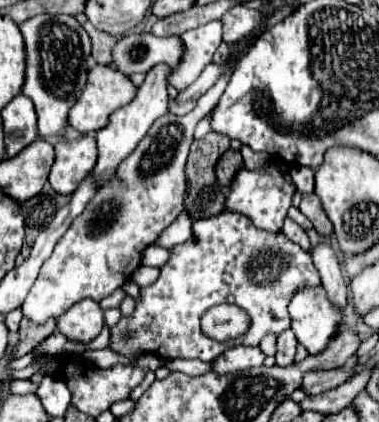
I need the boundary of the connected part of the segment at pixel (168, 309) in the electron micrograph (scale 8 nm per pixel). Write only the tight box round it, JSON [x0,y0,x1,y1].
[110,213,320,361]

